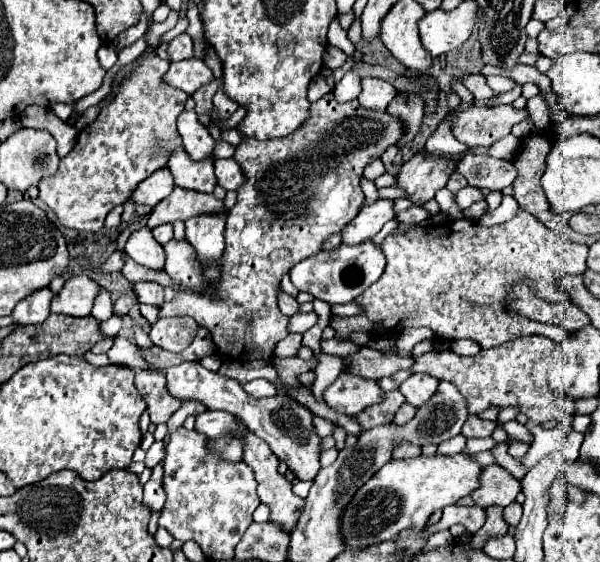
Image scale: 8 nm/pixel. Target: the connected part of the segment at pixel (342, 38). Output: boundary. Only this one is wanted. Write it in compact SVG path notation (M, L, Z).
M338 17L332 19L330 23L330 29L328 29L328 43L334 45L334 47L340 47L346 55L354 55L354 45L348 41L348 35L346 31L340 27L338 23Z

